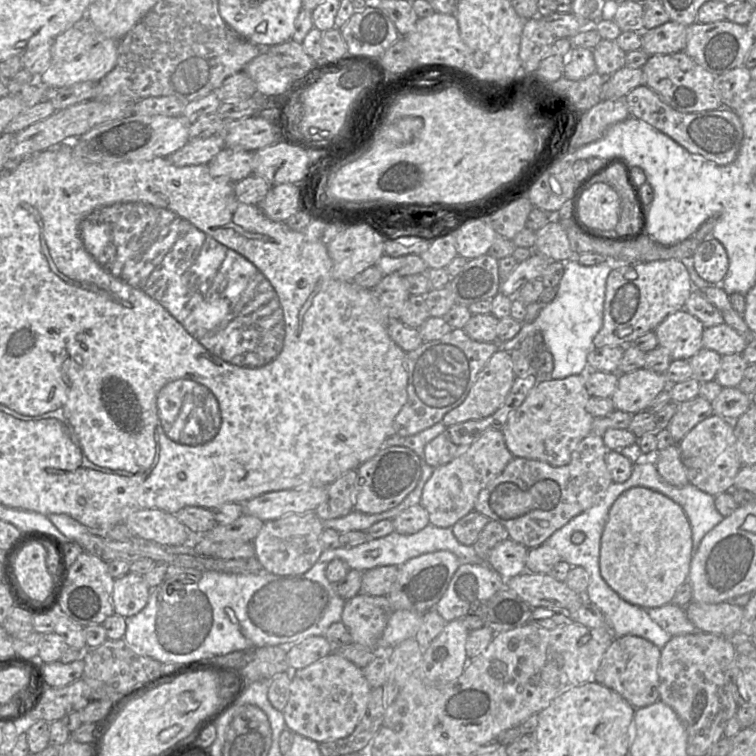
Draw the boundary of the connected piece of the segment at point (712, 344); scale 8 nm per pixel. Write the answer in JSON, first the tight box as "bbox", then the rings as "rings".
{"bbox":[702,323,749,356],"rings":[[[726,323],[705,328],[702,335],[703,348],[713,350],[721,356],[742,354],[749,339]]]}

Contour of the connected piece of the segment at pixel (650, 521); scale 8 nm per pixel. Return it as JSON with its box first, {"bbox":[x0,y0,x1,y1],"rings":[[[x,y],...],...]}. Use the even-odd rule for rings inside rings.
{"bbox":[600,487,692,609],"rings":[[[632,487],[613,503],[601,537],[600,575],[625,601],[644,609],[672,603],[677,589],[688,581],[692,560],[692,530],[682,507],[664,494]]]}

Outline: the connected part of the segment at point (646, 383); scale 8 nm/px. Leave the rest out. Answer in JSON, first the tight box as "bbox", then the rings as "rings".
{"bbox":[611,367,668,415],"rings":[[[643,367],[619,374],[611,400],[615,410],[634,415],[646,411],[651,402],[668,387],[665,373],[653,372]]]}

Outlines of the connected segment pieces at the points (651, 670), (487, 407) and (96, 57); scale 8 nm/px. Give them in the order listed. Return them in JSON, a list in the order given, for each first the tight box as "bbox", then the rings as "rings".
[{"bbox":[594,637,661,709],"rings":[[[615,637],[602,657],[594,680],[618,693],[636,709],[649,706],[660,700],[658,665],[661,650],[642,637]]]},{"bbox":[441,349,516,427],"rings":[[[498,349],[478,374],[465,400],[446,413],[441,422],[448,427],[468,420],[480,420],[492,415],[505,402],[515,378],[516,375],[514,373],[510,352],[504,349]]]},{"bbox":[38,15,118,89],"rings":[[[85,15],[52,42],[49,67],[38,76],[38,81],[48,89],[70,87],[85,81],[100,81],[116,65],[118,41],[102,34]]]}]

